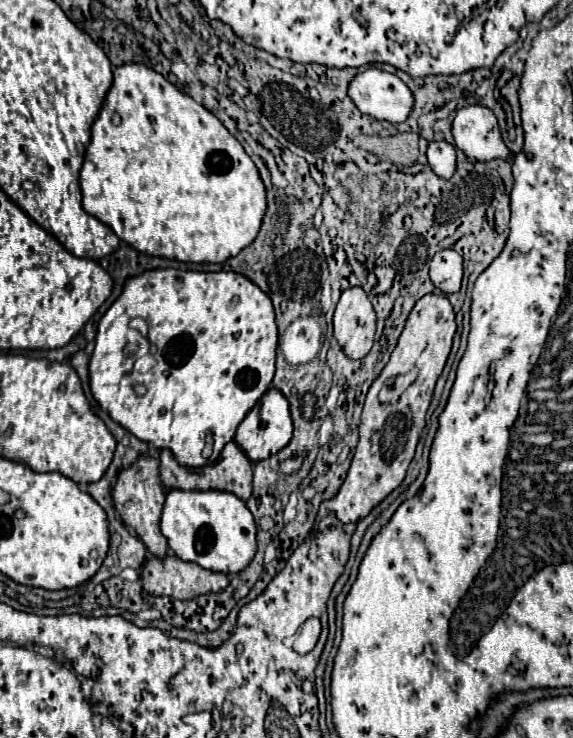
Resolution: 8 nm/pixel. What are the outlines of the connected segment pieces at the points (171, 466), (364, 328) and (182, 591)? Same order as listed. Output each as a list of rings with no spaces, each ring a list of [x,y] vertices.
[[[228,442],[218,458],[218,464],[204,466],[200,470],[190,470],[186,466],[180,466],[170,450],[160,452],[160,480],[170,490],[222,490],[238,496],[240,500],[248,500],[252,496],[252,462],[248,456],[236,446],[236,442]]]
[[[362,288],[342,292],[333,315],[333,334],[345,355],[360,359],[370,352],[376,332],[376,314]]]
[[[168,554],[164,560],[150,558],[144,562],[142,572],[140,572],[140,582],[144,590],[152,596],[172,596],[176,600],[192,600],[198,598],[200,594],[210,594],[210,592],[220,592],[228,586],[228,576],[226,574],[216,574],[200,568],[198,564],[184,562],[176,558],[174,554]]]

